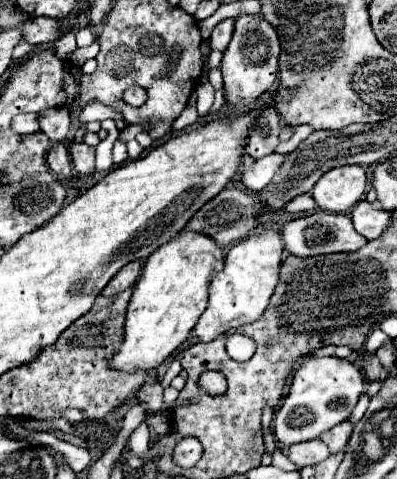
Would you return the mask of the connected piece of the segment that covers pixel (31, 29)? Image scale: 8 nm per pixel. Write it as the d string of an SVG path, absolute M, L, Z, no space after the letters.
M37 16L37 18L29 18L23 22L21 26L21 34L24 40L33 45L53 42L55 38L59 38L61 26L57 24L57 20L47 18L47 16Z

